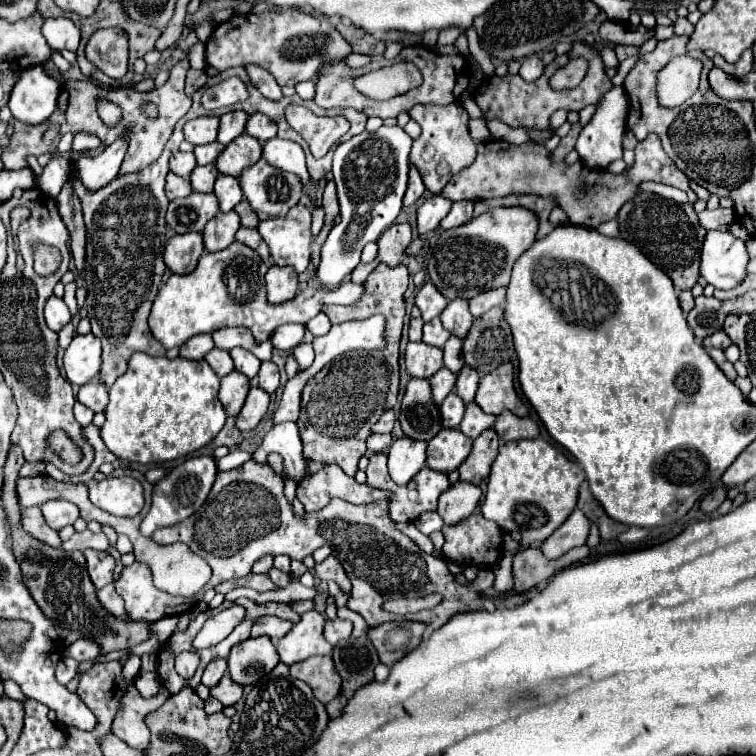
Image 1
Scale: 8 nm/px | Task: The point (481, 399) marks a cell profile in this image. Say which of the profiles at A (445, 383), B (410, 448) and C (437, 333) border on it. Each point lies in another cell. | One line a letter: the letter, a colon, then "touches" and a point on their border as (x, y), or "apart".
A: apart
B: apart
C: apart

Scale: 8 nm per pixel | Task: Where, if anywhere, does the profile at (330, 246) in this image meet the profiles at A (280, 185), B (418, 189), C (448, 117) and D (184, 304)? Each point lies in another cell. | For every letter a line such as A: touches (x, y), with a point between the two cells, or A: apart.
A: apart
B: touches (406, 185)
C: touches (409, 151)
D: touches (331, 288)

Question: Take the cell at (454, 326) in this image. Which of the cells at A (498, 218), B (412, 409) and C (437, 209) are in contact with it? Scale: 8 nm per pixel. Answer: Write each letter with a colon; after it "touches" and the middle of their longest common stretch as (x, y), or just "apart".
A: touches (457, 298)
B: apart
C: apart

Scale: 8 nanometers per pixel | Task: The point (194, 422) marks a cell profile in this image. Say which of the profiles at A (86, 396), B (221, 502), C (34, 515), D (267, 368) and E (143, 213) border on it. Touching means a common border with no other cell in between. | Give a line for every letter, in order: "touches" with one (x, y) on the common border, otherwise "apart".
A: touches (108, 399)
B: apart
C: apart
D: apart
E: touches (131, 358)

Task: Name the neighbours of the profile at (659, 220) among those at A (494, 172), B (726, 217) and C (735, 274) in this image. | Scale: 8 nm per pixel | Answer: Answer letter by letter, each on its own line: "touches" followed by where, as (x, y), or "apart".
A: touches (626, 202)
B: touches (700, 223)
C: touches (700, 252)

